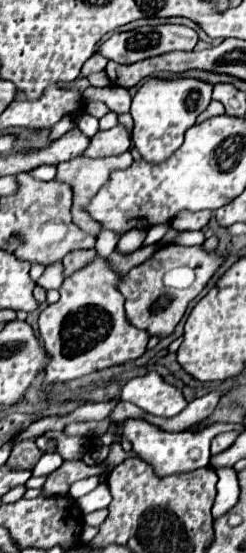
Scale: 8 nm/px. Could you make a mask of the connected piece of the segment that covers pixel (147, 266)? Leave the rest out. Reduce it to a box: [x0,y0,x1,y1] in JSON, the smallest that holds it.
[117,244,227,336]

